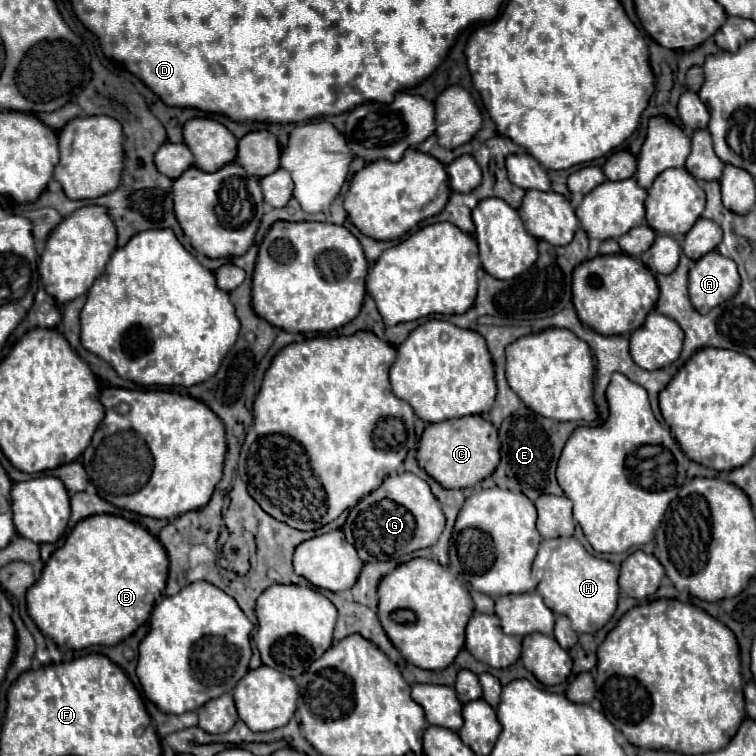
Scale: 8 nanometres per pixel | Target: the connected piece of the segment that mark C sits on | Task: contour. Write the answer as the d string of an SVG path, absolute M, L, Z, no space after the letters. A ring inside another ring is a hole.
M471 415L467 419L447 419L441 423L431 423L425 427L419 449L417 461L445 489L465 489L481 483L489 477L501 461L497 429L491 421L481 415Z

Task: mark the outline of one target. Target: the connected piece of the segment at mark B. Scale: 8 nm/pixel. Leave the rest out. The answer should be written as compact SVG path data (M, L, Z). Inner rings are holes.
M91 515L75 525L65 545L47 561L39 581L27 591L27 613L41 633L59 647L85 649L91 645L117 645L147 623L151 607L163 595L167 569L169 559L163 545L145 527L117 515Z

